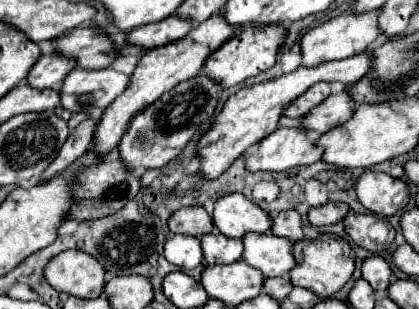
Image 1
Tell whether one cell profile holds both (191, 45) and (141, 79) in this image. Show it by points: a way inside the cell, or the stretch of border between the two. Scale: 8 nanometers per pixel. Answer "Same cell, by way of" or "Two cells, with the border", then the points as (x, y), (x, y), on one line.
Same cell, by way of (169, 67)

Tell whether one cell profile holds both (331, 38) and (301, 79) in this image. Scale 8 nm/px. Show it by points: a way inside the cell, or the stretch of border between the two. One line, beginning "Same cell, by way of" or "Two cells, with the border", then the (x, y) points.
Two cells, with the border (302, 66), (316, 67), (327, 61), (347, 59), (347, 57), (354, 57), (359, 53), (369, 50)

